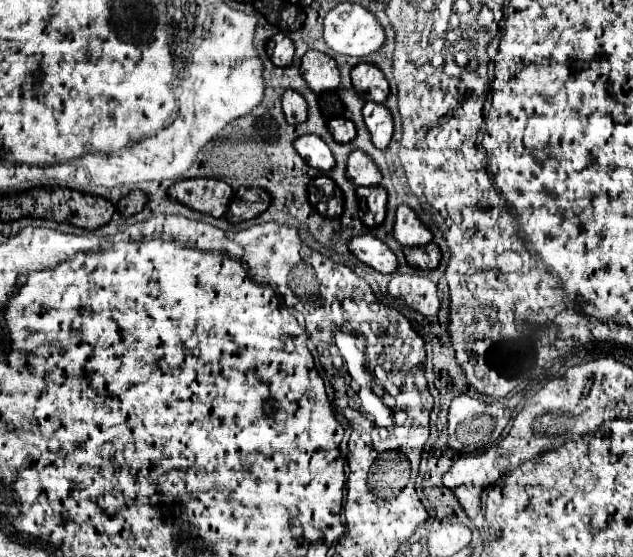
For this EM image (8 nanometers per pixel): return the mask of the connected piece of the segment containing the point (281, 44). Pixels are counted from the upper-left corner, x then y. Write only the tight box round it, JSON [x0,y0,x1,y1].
[270,34,294,68]

